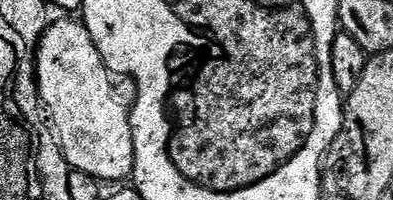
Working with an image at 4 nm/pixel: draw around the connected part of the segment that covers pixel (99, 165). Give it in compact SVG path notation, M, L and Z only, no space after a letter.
M62 19L47 24L46 32L38 40L36 50L36 72L38 75L38 95L49 120L53 132L58 138L58 146L62 149L71 170L87 173L101 183L122 181L134 171L134 144L132 143L132 127L130 126L130 109L122 106L114 91L112 74L107 69L96 43L92 43L92 35L78 19Z

